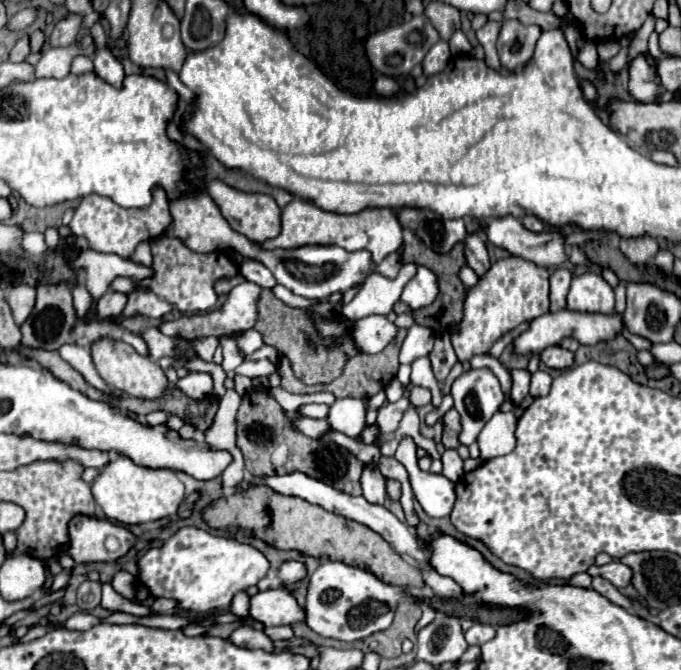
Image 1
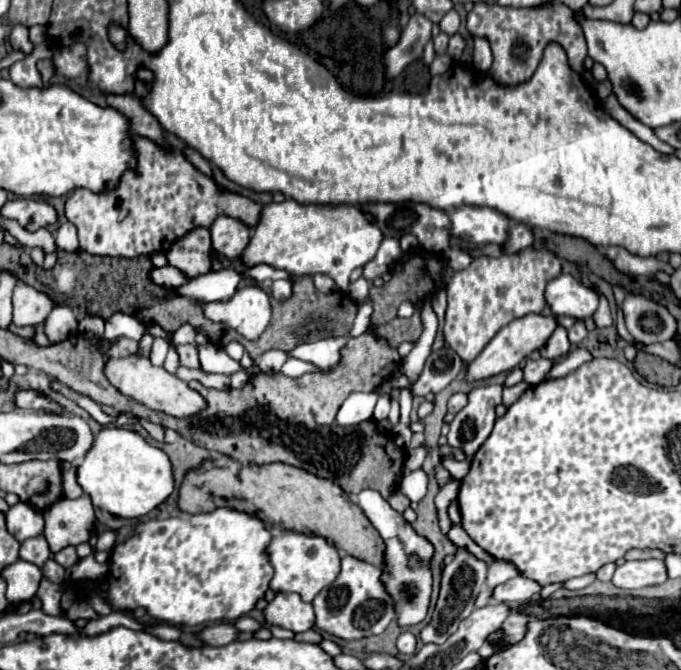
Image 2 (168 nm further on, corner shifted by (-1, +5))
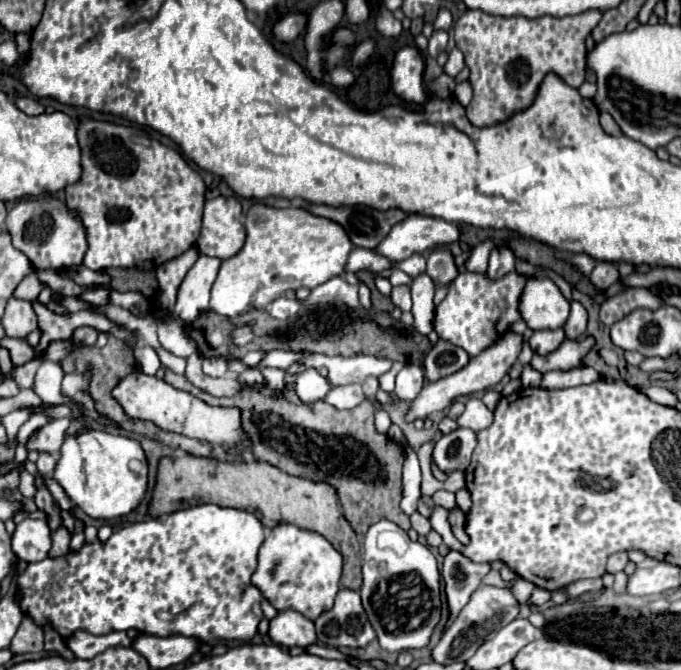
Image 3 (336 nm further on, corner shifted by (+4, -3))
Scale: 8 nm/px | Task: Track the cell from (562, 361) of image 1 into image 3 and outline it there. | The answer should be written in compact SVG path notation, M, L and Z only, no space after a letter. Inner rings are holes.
M558 328L558 330L536 330L532 334L532 338L528 340L532 352L540 354L540 356L546 356L546 354L558 350L562 342L564 342L564 330L562 328Z

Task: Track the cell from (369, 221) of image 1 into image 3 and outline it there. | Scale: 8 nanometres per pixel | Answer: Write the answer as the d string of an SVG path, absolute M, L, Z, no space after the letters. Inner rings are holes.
M254 204L246 214L244 248L222 262L218 278L212 286L210 310L220 316L238 316L252 308L262 308L286 290L300 286L314 290L316 286L346 274L352 242L344 228L334 220L322 218L304 206L288 206L274 210L266 204Z

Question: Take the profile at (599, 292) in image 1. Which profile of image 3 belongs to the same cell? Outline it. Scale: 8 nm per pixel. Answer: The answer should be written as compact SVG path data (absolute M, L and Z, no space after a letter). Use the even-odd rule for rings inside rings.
M532 278L520 298L520 312L532 330L562 328L570 316L570 302L552 280Z

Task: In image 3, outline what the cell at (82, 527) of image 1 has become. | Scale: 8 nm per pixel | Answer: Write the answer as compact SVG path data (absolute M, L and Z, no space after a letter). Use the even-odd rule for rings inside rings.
M36 480L36 488L38 488L38 492L36 492L36 496L34 496L36 506L46 514L46 522L48 522L50 530L52 530L52 532L56 532L56 530L62 526L60 508L58 508L58 504L54 502L52 494L50 494L42 484L40 484L40 480Z

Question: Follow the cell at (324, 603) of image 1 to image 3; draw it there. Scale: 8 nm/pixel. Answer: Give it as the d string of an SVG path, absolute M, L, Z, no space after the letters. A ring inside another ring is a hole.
M340 588L334 606L314 620L316 636L326 646L362 648L376 638L376 632L366 616L360 594L350 588Z

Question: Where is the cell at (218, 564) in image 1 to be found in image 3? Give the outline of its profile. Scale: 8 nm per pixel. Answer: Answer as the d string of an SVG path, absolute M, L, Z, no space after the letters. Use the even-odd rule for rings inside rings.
M202 504L154 520L130 524L114 532L104 546L96 540L94 544L84 544L80 552L68 552L60 558L46 558L28 564L24 574L18 578L18 590L22 592L18 604L38 626L52 622L62 638L76 630L106 634L112 630L136 628L138 632L152 636L196 636L202 642L218 638L250 640L262 620L262 592L250 582L256 568L256 552L262 542L264 528L250 512Z

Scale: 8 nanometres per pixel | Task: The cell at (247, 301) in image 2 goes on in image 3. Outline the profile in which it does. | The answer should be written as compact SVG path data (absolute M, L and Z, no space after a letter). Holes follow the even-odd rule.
M244 324L244 326L236 326L230 336L232 336L232 342L234 344L246 346L254 338L254 332L252 332L252 326L250 324Z

